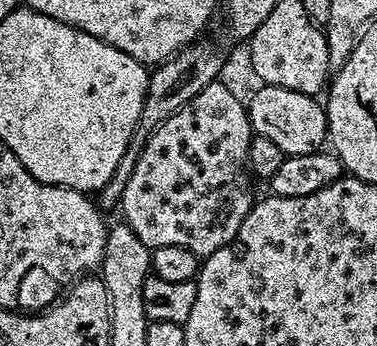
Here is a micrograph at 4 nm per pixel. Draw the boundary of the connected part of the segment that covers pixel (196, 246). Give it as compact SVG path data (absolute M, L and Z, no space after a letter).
M216 80L212 84L208 84L199 94L192 96L192 100L188 100L188 104L184 104L184 108L180 108L172 116L168 116L168 120L164 120L164 124L160 124L160 128L156 128L156 132L147 140L145 148L140 152L140 160L136 160L136 168L132 168L132 176L122 193L120 211L122 210L123 216L121 217L124 222L132 228L136 236L146 246L151 248L163 246L164 244L180 244L180 248L188 248L193 254L199 256L205 256L224 248L224 244L228 244L236 236L236 232L240 232L240 224L244 224L244 216L248 216L251 206L256 201L256 195L250 191L252 171L248 160L248 152L250 151L251 137L250 115L243 99L241 102L222 83L222 80Z

